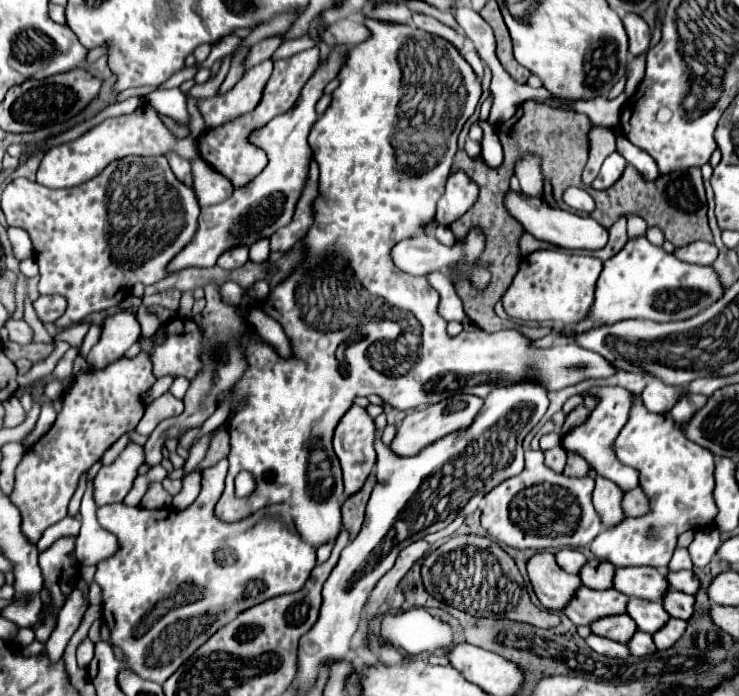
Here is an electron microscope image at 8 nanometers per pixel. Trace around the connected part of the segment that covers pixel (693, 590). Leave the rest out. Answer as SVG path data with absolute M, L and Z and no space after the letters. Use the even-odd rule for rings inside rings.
M669 571L667 581L669 581L671 589L677 589L677 591L683 591L689 595L697 595L697 591L701 587L701 581L693 571L677 571L677 573Z

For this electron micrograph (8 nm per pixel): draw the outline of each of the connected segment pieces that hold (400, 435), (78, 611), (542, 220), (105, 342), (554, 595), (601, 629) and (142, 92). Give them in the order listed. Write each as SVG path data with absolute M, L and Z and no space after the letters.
M451 395L449 399L443 399L441 403L429 405L425 409L419 409L407 415L397 429L397 437L391 443L391 449L403 457L417 455L419 451L429 447L429 443L435 443L437 439L443 439L445 435L451 435L453 431L461 431L461 427L469 427L469 423L473 423L473 419L479 415L481 403L483 399L477 395Z
M79 587L73 589L67 603L59 611L57 627L53 629L53 633L51 633L51 637L49 637L47 645L45 645L45 651L47 651L47 657L49 657L51 663L61 659L61 655L65 651L65 645L71 639L71 635L77 631L87 607L89 607L89 603L87 603L85 593Z
M509 191L509 195L505 197L505 207L525 227L527 233L533 233L535 239L547 241L547 243L557 245L557 247L565 247L565 249L601 249L609 241L609 231L603 225L599 225L595 219L579 217L577 213L569 213L569 211L561 211L561 209L553 209L541 197L517 195L515 191Z
M129 311L109 315L103 321L103 333L99 343L87 355L87 363L93 369L105 367L111 361L125 355L125 351L141 337L141 325Z
M539 553L527 563L533 591L541 605L549 611L561 611L583 585L577 575L569 575L557 567L551 553Z
M611 615L593 623L591 631L617 643L627 643L635 635L637 625L633 623L633 619L629 619L629 615Z
M143 86L143 87L138 87L138 88L127 89L123 91L122 93L120 93L117 99L113 103L119 103L132 96L145 97L151 92L152 92L151 86Z

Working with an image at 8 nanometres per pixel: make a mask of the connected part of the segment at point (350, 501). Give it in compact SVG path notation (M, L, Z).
M375 473L369 475L369 479L365 481L365 487L361 487L361 491L357 491L357 495L351 495L345 499L343 503L343 529L349 531L349 537L357 537L357 531L363 525L363 515L365 515L365 505L369 499L371 489L375 487Z

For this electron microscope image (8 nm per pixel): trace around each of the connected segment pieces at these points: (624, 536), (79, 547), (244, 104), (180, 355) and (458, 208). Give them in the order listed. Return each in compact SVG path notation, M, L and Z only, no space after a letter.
M633 395L629 419L613 441L613 451L623 465L631 465L641 473L639 485L651 501L651 511L645 517L627 517L617 527L601 531L589 545L589 551L615 567L651 565L665 571L681 533L715 525L715 457L711 451L705 451L705 447L689 443L669 415L647 411L639 395Z
M90 481L81 501L81 531L75 545L81 565L97 565L99 561L109 559L109 555L115 555L119 547L117 537L97 523L96 512L93 481Z
M267 59L265 63L259 63L249 69L247 75L241 77L241 81L227 91L221 97L201 99L199 109L203 113L203 119L207 129L222 125L227 121L233 121L249 111L255 109L257 101L261 101L263 89L271 76L273 61Z
M177 319L167 323L167 337L161 345L153 345L153 339L147 339L143 349L151 353L153 375L173 375L193 379L199 371L199 355L203 349L201 329L191 319Z
M463 171L449 175L447 185L445 185L445 193L437 201L435 219L445 227L451 225L465 211L469 211L469 207L473 207L473 203L477 201L477 193L479 193L477 183L473 179L469 179L469 175L465 175Z

